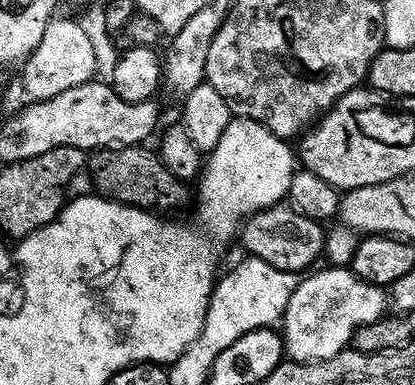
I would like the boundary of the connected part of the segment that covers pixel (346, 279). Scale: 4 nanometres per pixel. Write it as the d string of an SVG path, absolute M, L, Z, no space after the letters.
M347 267L303 277L288 304L282 325L287 357L299 365L334 359L346 352L356 330L383 320L389 310L389 291L358 278Z

